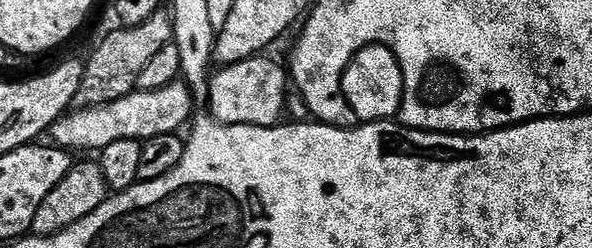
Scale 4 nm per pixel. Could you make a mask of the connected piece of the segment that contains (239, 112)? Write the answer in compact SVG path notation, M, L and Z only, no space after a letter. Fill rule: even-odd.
M255 56L252 58L245 58L244 60L240 60L236 64L232 64L231 66L221 67L221 69L219 69L217 73L215 73L213 77L211 77L210 99L208 103L208 110L215 122L223 122L225 126L277 126L279 125L281 118L278 118L278 117L281 116L282 105L284 105L286 102L286 82L288 86L288 74L287 74L287 71L283 69L283 67L281 70L281 68L278 67L277 64L274 63L272 59L266 58L266 57L270 57L270 56Z

